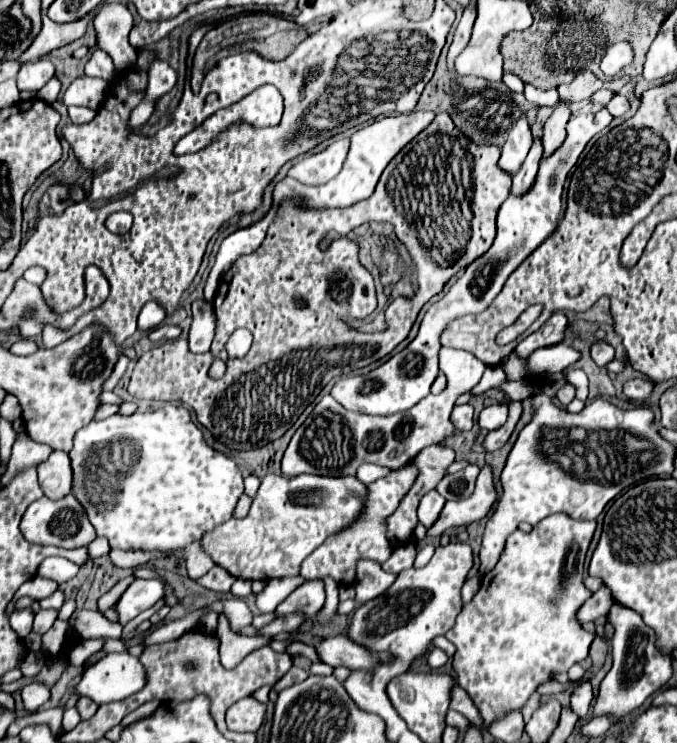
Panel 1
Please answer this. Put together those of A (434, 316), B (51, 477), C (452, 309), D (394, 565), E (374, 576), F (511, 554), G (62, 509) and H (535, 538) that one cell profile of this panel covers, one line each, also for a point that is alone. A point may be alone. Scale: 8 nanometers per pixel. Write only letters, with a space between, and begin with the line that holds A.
A C
B
D
E
F H
G

